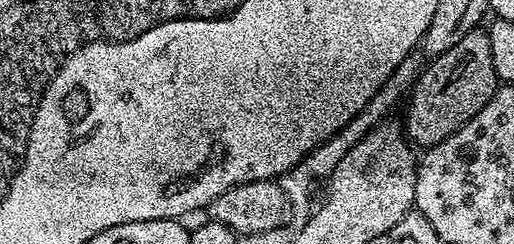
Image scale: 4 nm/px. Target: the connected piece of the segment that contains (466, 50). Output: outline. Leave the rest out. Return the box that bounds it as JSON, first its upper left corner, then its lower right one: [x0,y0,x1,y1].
[406,29,498,148]

